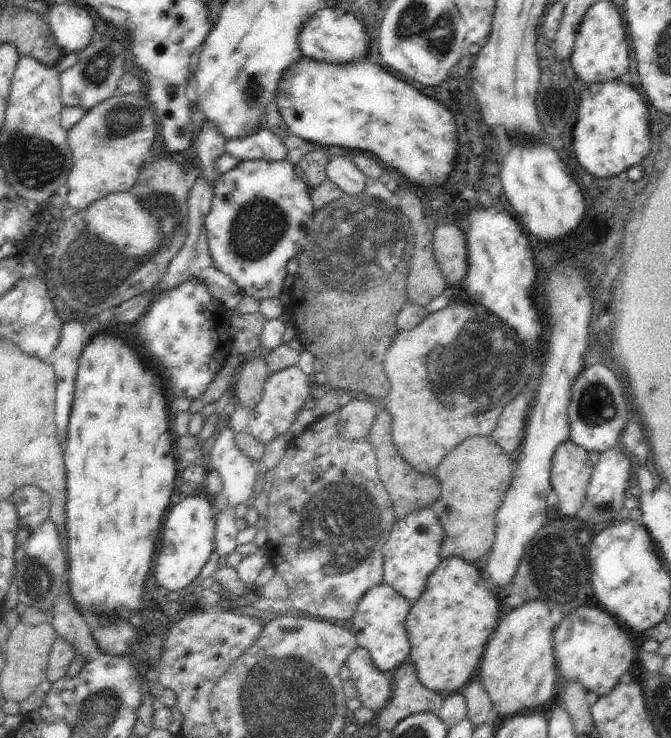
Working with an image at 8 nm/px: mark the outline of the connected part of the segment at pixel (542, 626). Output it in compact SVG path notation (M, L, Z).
M542 600L521 604L499 619L496 630L484 647L476 676L500 718L523 714L555 699L558 672L552 646L555 626L550 613L550 608Z

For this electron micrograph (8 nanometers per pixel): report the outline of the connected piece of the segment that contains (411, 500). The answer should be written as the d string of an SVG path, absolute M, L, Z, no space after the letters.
M383 408L374 419L366 439L372 444L372 448L376 452L378 478L380 478L380 482L388 492L388 496L392 499L396 518L401 519L414 510L431 507L440 498L440 480L436 478L436 475L426 476L416 472L412 465L408 464L406 459L398 454L398 450L396 450L392 440L391 426L392 416L388 414L388 409Z

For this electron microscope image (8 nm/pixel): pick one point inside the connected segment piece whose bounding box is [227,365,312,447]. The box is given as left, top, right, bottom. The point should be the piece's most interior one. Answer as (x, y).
(285, 394)

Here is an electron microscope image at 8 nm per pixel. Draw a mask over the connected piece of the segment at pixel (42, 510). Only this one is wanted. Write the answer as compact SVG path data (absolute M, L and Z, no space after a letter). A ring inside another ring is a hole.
M24 485L22 488L15 490L7 501L16 506L18 528L27 527L30 536L48 518L50 495L36 485Z

